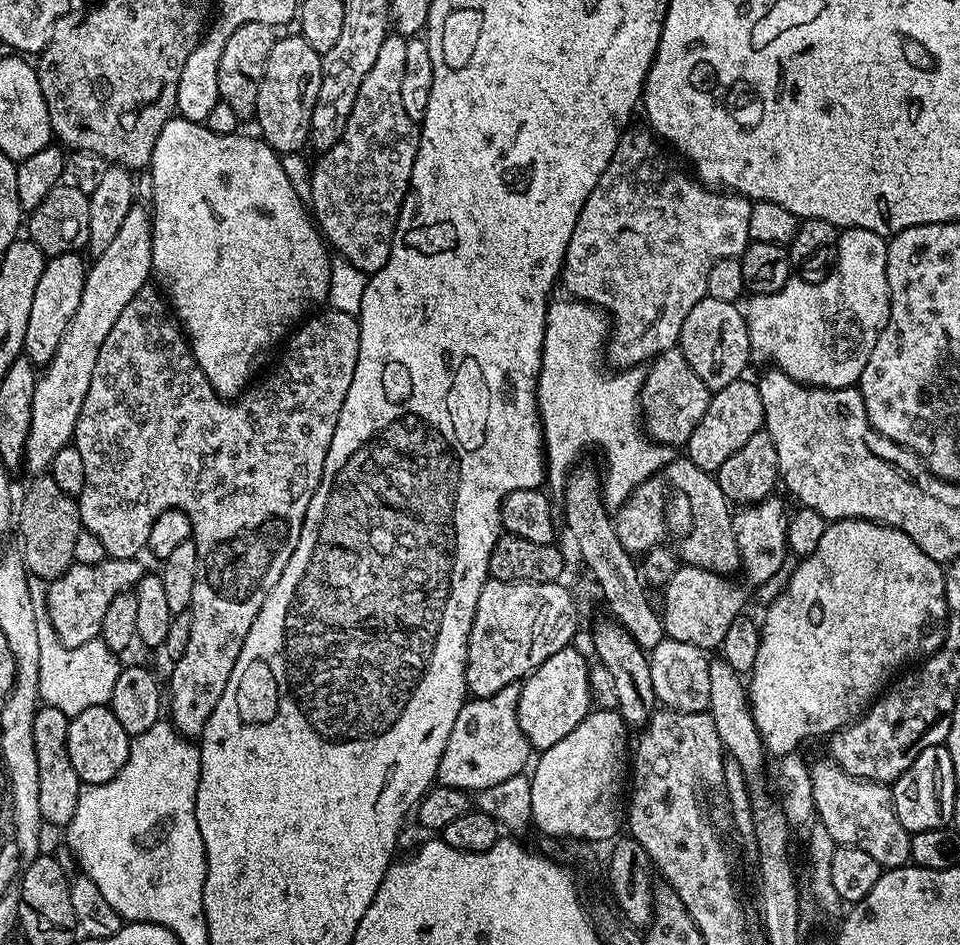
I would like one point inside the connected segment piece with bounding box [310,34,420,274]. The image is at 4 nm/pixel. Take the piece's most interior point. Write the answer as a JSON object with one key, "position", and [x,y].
{"position":[358,187]}

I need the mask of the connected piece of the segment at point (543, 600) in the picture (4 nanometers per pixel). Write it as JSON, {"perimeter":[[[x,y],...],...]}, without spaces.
{"perimeter":[[[491,578],[484,583],[466,654],[466,682],[473,697],[498,694],[498,690],[523,681],[550,654],[558,654],[575,641],[576,604],[562,585],[507,584]]]}

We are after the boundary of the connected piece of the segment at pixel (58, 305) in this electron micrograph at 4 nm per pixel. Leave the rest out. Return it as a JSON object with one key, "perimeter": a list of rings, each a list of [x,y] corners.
{"perimeter":[[[80,252],[58,254],[47,257],[42,278],[38,278],[38,287],[34,289],[34,302],[30,302],[30,322],[26,322],[26,338],[23,355],[33,364],[46,366],[54,358],[62,336],[74,318],[74,310],[78,310],[78,302],[82,302],[86,260]]]}

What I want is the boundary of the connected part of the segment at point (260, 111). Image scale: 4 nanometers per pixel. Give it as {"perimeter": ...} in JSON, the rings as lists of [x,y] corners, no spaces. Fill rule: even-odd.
{"perimeter":[[[292,34],[277,38],[270,50],[270,58],[266,58],[266,74],[258,90],[258,106],[254,120],[255,123],[260,123],[259,135],[264,143],[269,144],[278,154],[299,153],[308,144],[310,120],[314,118],[314,102],[318,102],[318,86],[322,82],[321,57],[321,53],[316,52],[310,42],[306,42],[298,34]]]}

